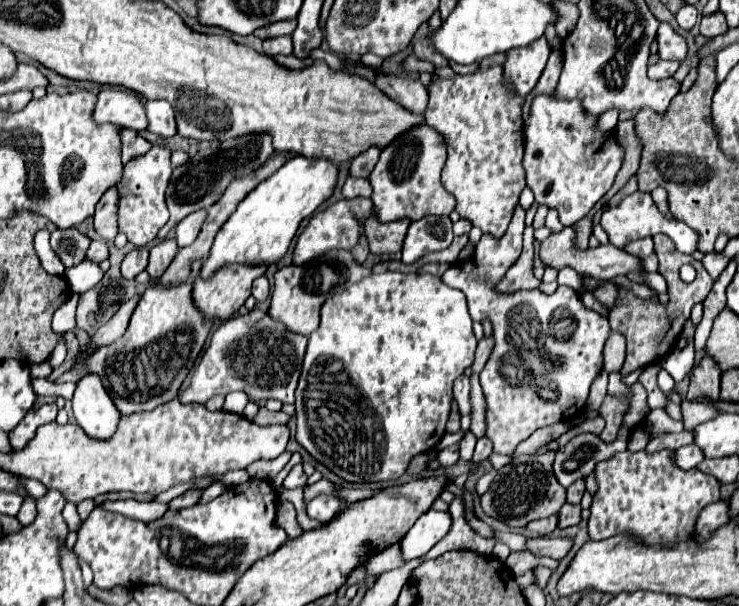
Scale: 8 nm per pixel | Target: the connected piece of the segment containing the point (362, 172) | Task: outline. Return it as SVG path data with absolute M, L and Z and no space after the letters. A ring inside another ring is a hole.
M369 147L367 151L363 151L361 155L357 155L353 161L351 161L351 169L349 173L353 177L369 177L371 169L375 167L379 159L379 147Z

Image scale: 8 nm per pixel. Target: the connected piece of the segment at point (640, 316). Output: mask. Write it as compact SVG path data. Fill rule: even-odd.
M655 235L653 241L655 241L655 253L659 257L659 273L667 279L667 285L669 285L669 305L663 307L661 303L643 301L643 299L637 299L631 291L621 289L619 303L609 313L609 325L613 331L621 333L627 339L627 359L625 359L625 365L621 369L623 377L635 369L647 365L647 363L653 363L653 361L659 361L661 357L665 357L675 347L677 337L679 337L683 323L689 317L693 305L705 301L707 293L713 287L713 279L705 271L701 261L693 259L691 255L681 255L667 235ZM685 263L691 263L697 269L697 277L693 283L683 283L679 277L679 269Z

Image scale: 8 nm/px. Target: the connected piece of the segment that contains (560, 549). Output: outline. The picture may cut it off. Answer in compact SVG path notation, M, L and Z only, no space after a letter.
M553 537L527 539L527 549L537 557L561 559L571 549L571 545L573 545L573 541L569 541L569 539L553 539Z

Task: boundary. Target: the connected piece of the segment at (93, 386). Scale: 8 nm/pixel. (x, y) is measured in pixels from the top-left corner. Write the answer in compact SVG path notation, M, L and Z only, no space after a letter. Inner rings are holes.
M87 373L81 377L71 403L75 419L87 435L95 439L109 439L115 433L121 415L109 393L103 389L99 375Z

